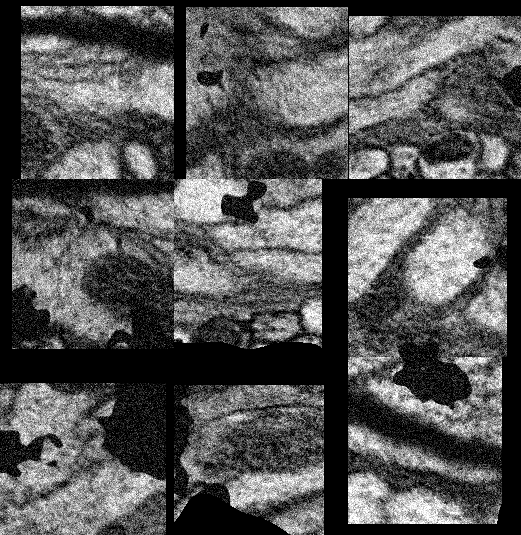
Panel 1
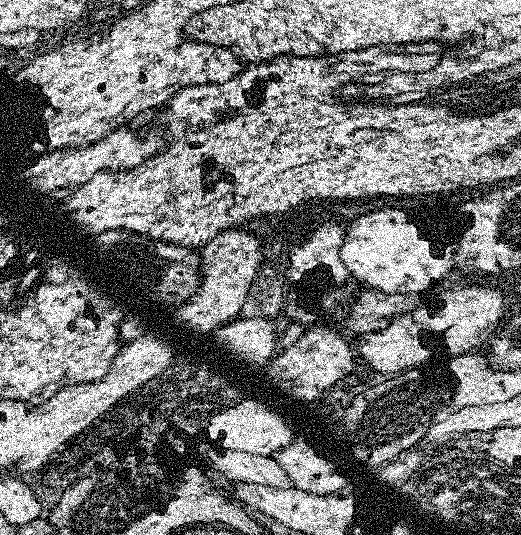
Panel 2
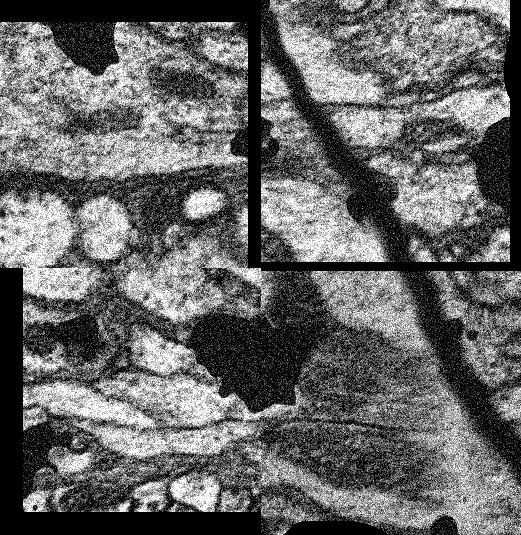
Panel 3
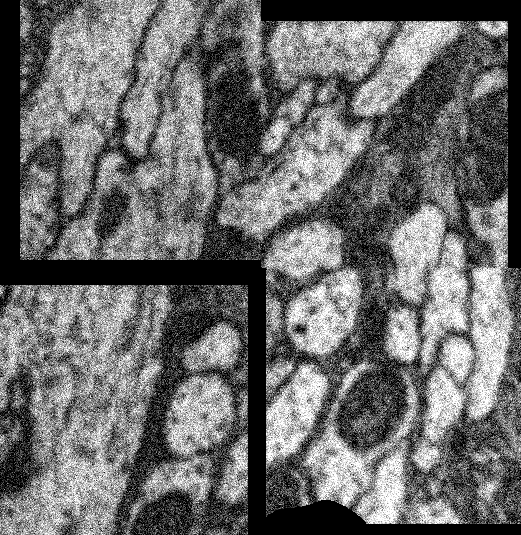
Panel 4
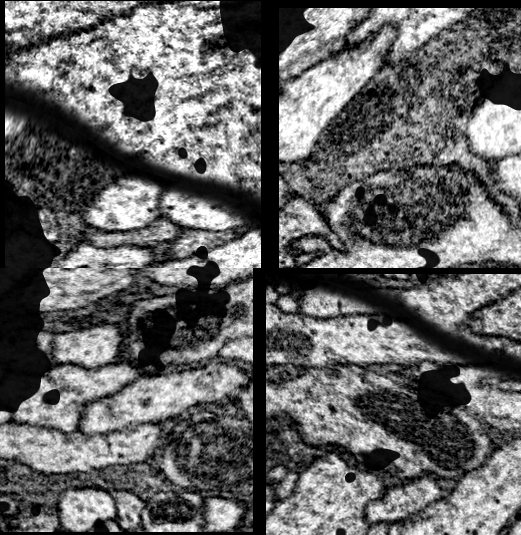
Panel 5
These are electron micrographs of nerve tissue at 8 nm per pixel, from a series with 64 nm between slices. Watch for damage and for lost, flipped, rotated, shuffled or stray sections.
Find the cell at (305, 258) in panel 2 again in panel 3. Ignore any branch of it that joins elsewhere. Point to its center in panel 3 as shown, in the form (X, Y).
(104, 231)

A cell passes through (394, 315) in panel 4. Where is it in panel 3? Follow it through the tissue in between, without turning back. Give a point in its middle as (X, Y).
(150, 351)

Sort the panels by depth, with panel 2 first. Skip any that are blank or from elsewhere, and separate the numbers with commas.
2, 4, 5, 1, 3

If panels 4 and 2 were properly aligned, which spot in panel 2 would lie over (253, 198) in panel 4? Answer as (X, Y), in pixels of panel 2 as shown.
(210, 277)

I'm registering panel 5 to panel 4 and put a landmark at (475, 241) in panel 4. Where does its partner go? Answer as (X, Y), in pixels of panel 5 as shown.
(482, 210)

